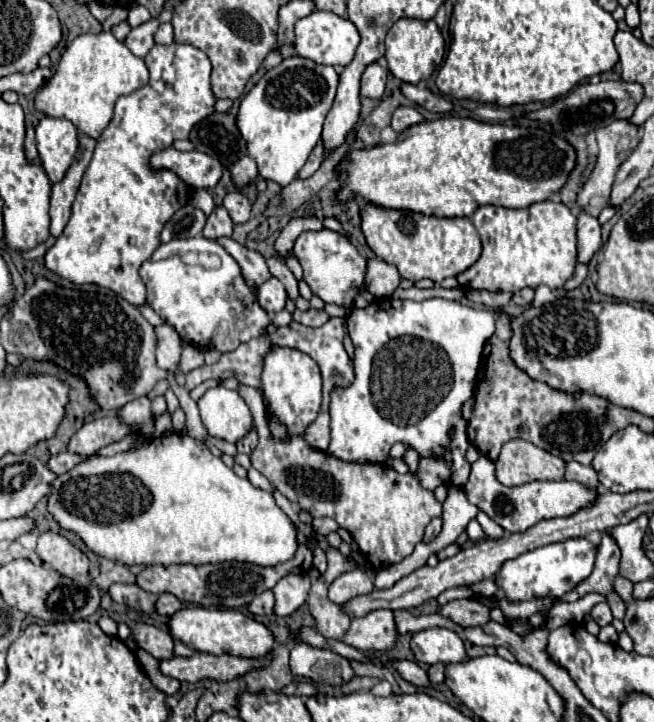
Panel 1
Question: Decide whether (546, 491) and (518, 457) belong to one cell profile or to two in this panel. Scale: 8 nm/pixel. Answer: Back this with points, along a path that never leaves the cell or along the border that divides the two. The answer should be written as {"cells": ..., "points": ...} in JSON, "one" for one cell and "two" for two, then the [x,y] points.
{"cells":"two","points":[[495,463],[497,480],[503,486],[517,487],[527,484],[527,482],[561,481],[564,479]]}

